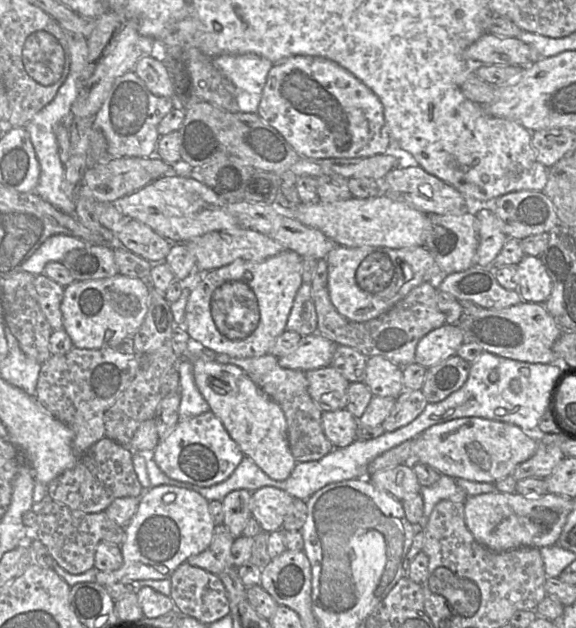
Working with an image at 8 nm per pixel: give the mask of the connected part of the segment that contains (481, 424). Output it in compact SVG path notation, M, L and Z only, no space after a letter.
M463 417L433 425L412 440L413 461L427 464L454 479L493 484L511 475L538 447L538 441L517 425L481 417Z

